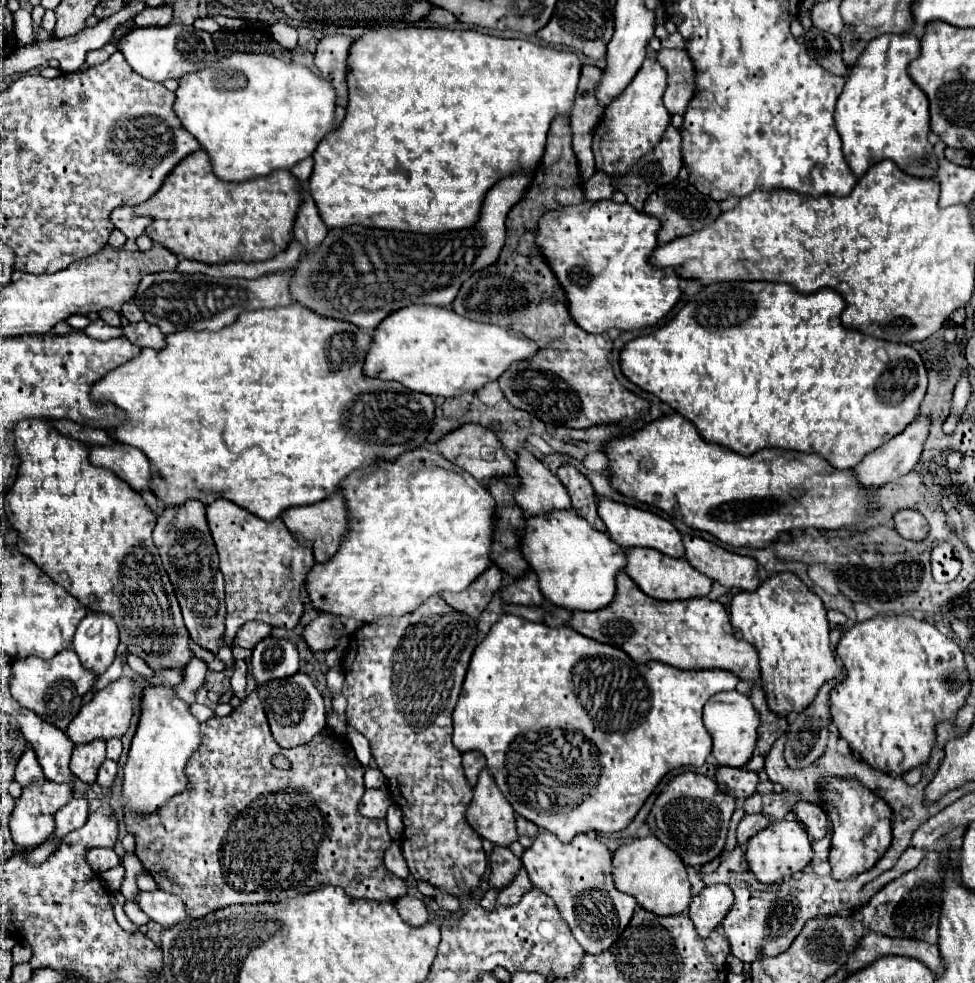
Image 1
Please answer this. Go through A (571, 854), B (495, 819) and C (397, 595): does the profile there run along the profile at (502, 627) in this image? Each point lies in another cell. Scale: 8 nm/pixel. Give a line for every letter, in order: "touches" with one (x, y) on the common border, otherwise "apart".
A: touches (558, 837)
B: touches (500, 790)
C: apart

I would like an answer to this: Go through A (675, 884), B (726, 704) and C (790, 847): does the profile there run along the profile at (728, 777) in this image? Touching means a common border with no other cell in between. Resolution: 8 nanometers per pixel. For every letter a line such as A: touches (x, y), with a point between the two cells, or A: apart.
A: apart
B: touches (731, 766)
C: apart

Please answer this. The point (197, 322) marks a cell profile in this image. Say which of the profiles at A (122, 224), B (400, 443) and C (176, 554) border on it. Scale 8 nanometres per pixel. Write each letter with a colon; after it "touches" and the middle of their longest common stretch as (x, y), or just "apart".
A: apart
B: touches (231, 323)
C: apart

